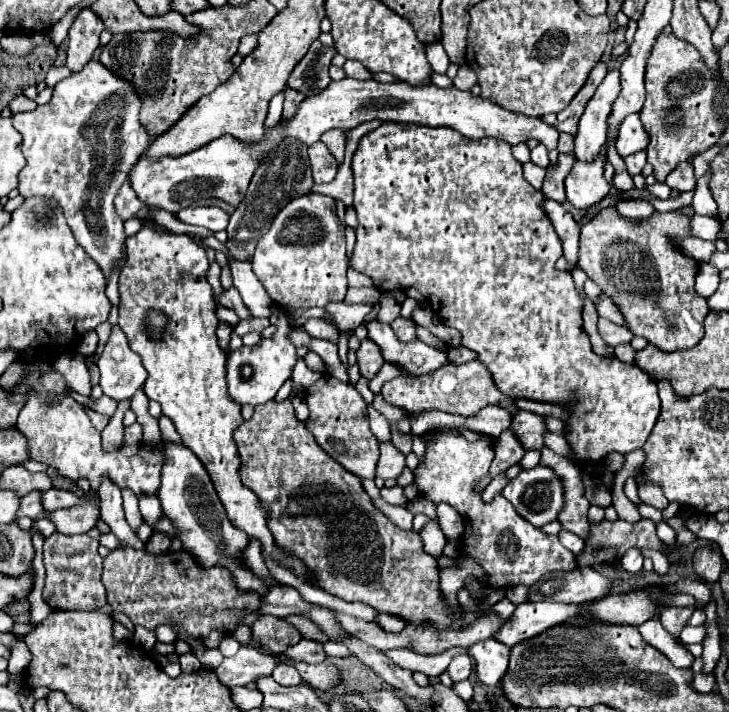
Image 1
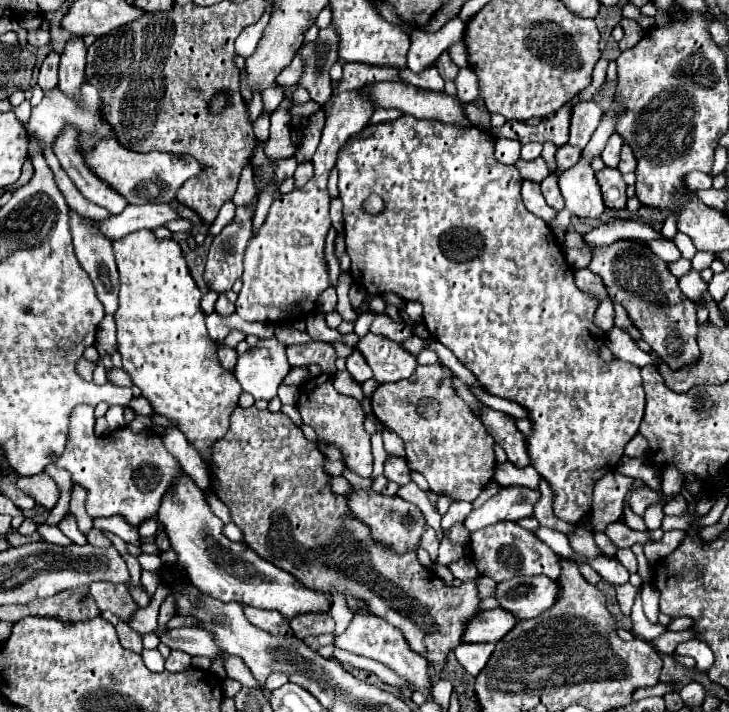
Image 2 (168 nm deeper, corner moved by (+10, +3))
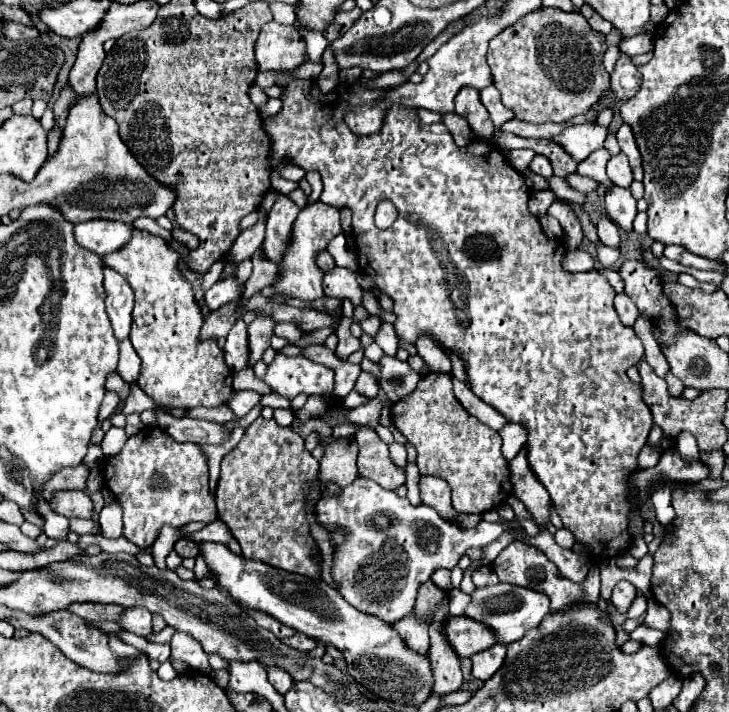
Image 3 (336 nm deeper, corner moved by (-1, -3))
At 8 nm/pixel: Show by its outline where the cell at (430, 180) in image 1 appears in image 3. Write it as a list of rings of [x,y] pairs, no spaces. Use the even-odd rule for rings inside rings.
[[[269,22],[267,26],[261,28],[261,34],[255,42],[255,60],[261,72],[279,72],[277,76],[277,86],[283,88],[281,100],[283,100],[283,108],[279,114],[263,120],[263,130],[267,132],[269,140],[271,140],[271,162],[273,168],[277,168],[281,162],[289,162],[293,166],[303,168],[305,172],[309,170],[317,170],[323,178],[323,186],[325,192],[321,194],[321,202],[341,210],[341,208],[349,208],[353,212],[353,234],[357,234],[357,258],[359,258],[359,270],[363,274],[369,274],[375,278],[377,286],[381,292],[385,292],[391,300],[393,300],[393,312],[397,316],[395,320],[395,332],[397,338],[415,344],[419,336],[429,336],[435,338],[447,352],[455,354],[461,358],[465,372],[467,372],[467,384],[469,388],[489,406],[493,406],[501,416],[507,418],[507,422],[515,422],[527,428],[527,462],[529,468],[533,470],[533,474],[537,476],[537,480],[547,488],[553,506],[559,514],[559,518],[563,520],[565,528],[569,528],[575,536],[577,542],[583,542],[585,546],[589,546],[589,556],[593,558],[595,564],[601,564],[605,560],[611,560],[623,552],[629,550],[629,542],[631,542],[631,534],[627,532],[629,528],[629,516],[635,508],[633,500],[631,500],[631,476],[633,472],[639,468],[637,464],[637,456],[641,452],[641,448],[647,442],[649,430],[653,426],[653,418],[651,412],[647,408],[647,404],[641,398],[641,384],[635,384],[629,380],[627,376],[627,368],[635,366],[641,362],[643,358],[643,344],[641,340],[635,336],[633,328],[623,326],[615,308],[613,308],[613,298],[615,298],[615,290],[611,288],[611,284],[607,282],[605,276],[599,274],[599,270],[589,270],[589,272],[581,272],[581,274],[571,274],[565,272],[561,266],[561,260],[567,252],[567,248],[563,246],[563,240],[551,240],[543,234],[541,226],[539,226],[539,218],[535,218],[529,210],[527,210],[527,200],[529,200],[529,188],[523,182],[523,176],[519,172],[515,172],[507,160],[503,158],[503,154],[479,140],[473,140],[469,146],[459,148],[453,142],[451,132],[447,130],[445,124],[421,124],[417,110],[395,104],[391,110],[387,110],[385,118],[383,118],[383,128],[377,134],[371,136],[355,136],[349,126],[345,124],[343,116],[353,108],[353,106],[361,106],[361,104],[375,104],[383,98],[383,88],[335,88],[329,94],[319,92],[317,88],[313,88],[311,80],[301,80],[297,76],[293,76],[291,72],[295,68],[299,68],[303,62],[307,62],[307,50],[305,50],[305,40],[301,38],[299,30],[295,26],[283,26],[277,22]],[[381,200],[391,200],[397,206],[397,220],[393,222],[393,226],[389,230],[377,230],[373,224],[373,214],[375,208]]]

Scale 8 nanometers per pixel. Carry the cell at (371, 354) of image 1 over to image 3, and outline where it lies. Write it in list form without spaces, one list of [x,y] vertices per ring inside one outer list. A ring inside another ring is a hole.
[[[361,372],[361,376],[357,378],[357,384],[355,384],[355,390],[357,390],[361,396],[365,396],[365,398],[371,400],[371,398],[377,396],[379,386],[377,386],[377,380],[373,378],[373,374]]]

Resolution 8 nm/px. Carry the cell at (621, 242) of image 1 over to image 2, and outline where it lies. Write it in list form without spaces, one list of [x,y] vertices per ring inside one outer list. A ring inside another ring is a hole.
[[[568,232],[564,246],[568,248],[588,248],[592,258],[588,270],[598,274],[608,290],[608,298],[622,304],[640,330],[642,340],[670,366],[682,368],[684,364],[694,364],[700,354],[696,344],[696,304],[688,300],[678,288],[678,278],[668,270],[668,264],[660,260],[646,244],[634,240],[618,240],[610,246],[592,246],[578,232]]]

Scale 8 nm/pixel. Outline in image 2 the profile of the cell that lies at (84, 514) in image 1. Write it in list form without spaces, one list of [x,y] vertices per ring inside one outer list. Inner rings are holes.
[[[78,404],[72,410],[66,448],[62,454],[52,454],[50,460],[74,474],[74,478],[78,476],[74,482],[86,490],[86,512],[90,518],[120,514],[134,526],[148,516],[156,516],[162,496],[180,470],[178,460],[164,448],[154,430],[134,434],[128,428],[120,428],[108,436],[96,436],[94,406],[88,404]]]

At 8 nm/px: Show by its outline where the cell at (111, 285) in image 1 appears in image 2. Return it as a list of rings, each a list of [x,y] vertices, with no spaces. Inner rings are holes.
[[[106,314],[98,326],[96,348],[100,354],[112,354],[116,350],[116,326],[112,314]]]

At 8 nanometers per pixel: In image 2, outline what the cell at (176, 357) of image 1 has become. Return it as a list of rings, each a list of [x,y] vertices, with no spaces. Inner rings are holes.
[[[136,230],[114,242],[116,264],[120,272],[120,304],[114,314],[116,320],[116,338],[118,352],[122,354],[122,366],[130,372],[134,384],[142,390],[142,396],[150,402],[150,406],[164,414],[170,422],[176,424],[178,430],[184,432],[188,442],[200,452],[208,474],[210,486],[208,492],[216,492],[214,470],[212,470],[212,442],[220,440],[224,432],[228,432],[228,418],[238,404],[238,396],[242,394],[240,384],[230,370],[222,368],[216,356],[216,342],[210,340],[206,332],[206,314],[200,310],[202,292],[198,290],[184,252],[176,240],[160,240],[152,230]]]

